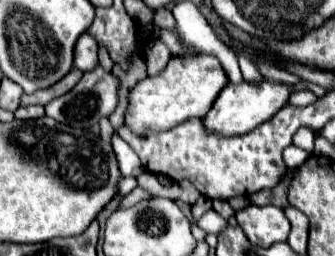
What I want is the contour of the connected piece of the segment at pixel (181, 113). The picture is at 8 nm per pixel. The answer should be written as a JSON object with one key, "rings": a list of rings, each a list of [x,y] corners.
{"rings":[[[172,56],[160,74],[148,76],[130,88],[124,126],[128,126],[134,134],[144,136],[166,132],[190,118],[202,118],[226,84],[228,78],[216,56]]]}

